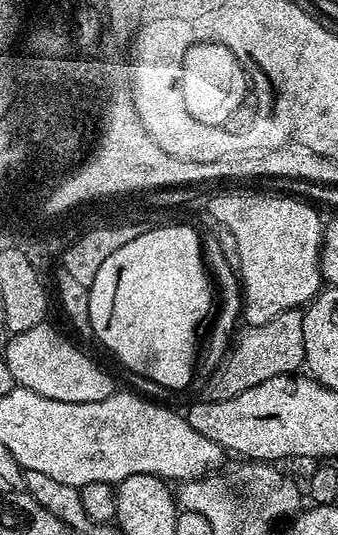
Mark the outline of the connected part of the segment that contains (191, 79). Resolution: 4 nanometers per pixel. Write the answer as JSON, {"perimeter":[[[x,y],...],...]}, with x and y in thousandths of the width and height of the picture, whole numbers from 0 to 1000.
{"perimeter":[[[592,79],[556,88],[541,105],[541,131],[527,136],[527,181],[556,211],[574,211],[568,219],[586,219],[609,230],[648,230],[663,215],[704,198],[707,183],[734,153],[716,148],[716,125],[728,121],[716,107],[704,107],[689,93],[675,92],[666,80]]]}

